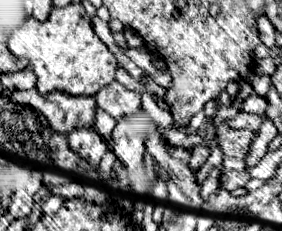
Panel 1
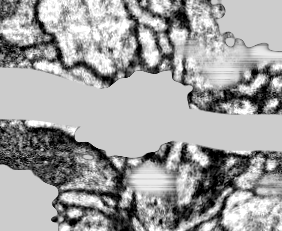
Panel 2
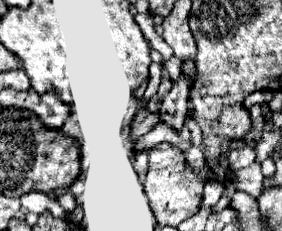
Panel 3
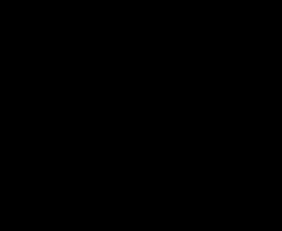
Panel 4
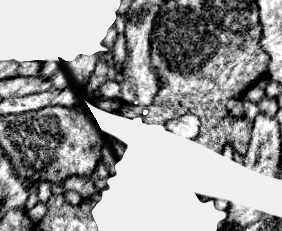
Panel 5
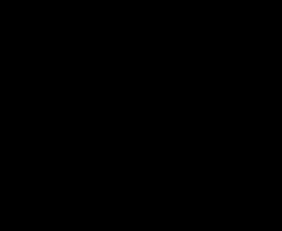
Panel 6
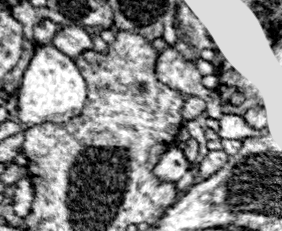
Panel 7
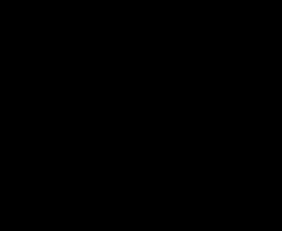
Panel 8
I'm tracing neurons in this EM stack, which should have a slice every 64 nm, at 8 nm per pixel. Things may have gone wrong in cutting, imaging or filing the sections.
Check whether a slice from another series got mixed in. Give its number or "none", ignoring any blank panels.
7

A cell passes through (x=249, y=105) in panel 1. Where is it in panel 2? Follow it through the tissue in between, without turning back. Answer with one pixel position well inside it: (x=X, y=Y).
(x=281, y=66)

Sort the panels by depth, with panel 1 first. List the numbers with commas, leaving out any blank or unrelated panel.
1, 2, 3, 5

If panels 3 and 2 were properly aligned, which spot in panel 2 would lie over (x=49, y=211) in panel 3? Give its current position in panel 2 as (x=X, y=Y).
(x=92, y=204)

